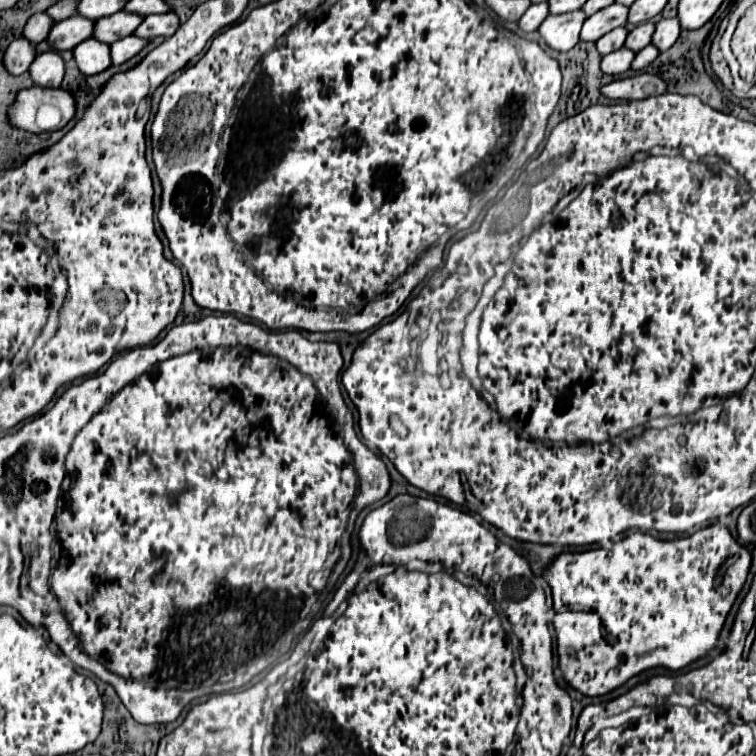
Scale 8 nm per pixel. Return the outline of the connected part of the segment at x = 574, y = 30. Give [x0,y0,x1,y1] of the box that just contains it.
[539,11,587,51]

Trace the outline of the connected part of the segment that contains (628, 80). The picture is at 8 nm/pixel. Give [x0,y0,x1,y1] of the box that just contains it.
[601,73,667,99]

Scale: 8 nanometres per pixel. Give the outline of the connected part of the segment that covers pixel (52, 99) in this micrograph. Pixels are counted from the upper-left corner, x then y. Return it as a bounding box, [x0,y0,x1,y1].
[9,85,77,133]

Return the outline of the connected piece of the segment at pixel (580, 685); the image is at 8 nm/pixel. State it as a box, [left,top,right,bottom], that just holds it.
[543,521,751,697]

